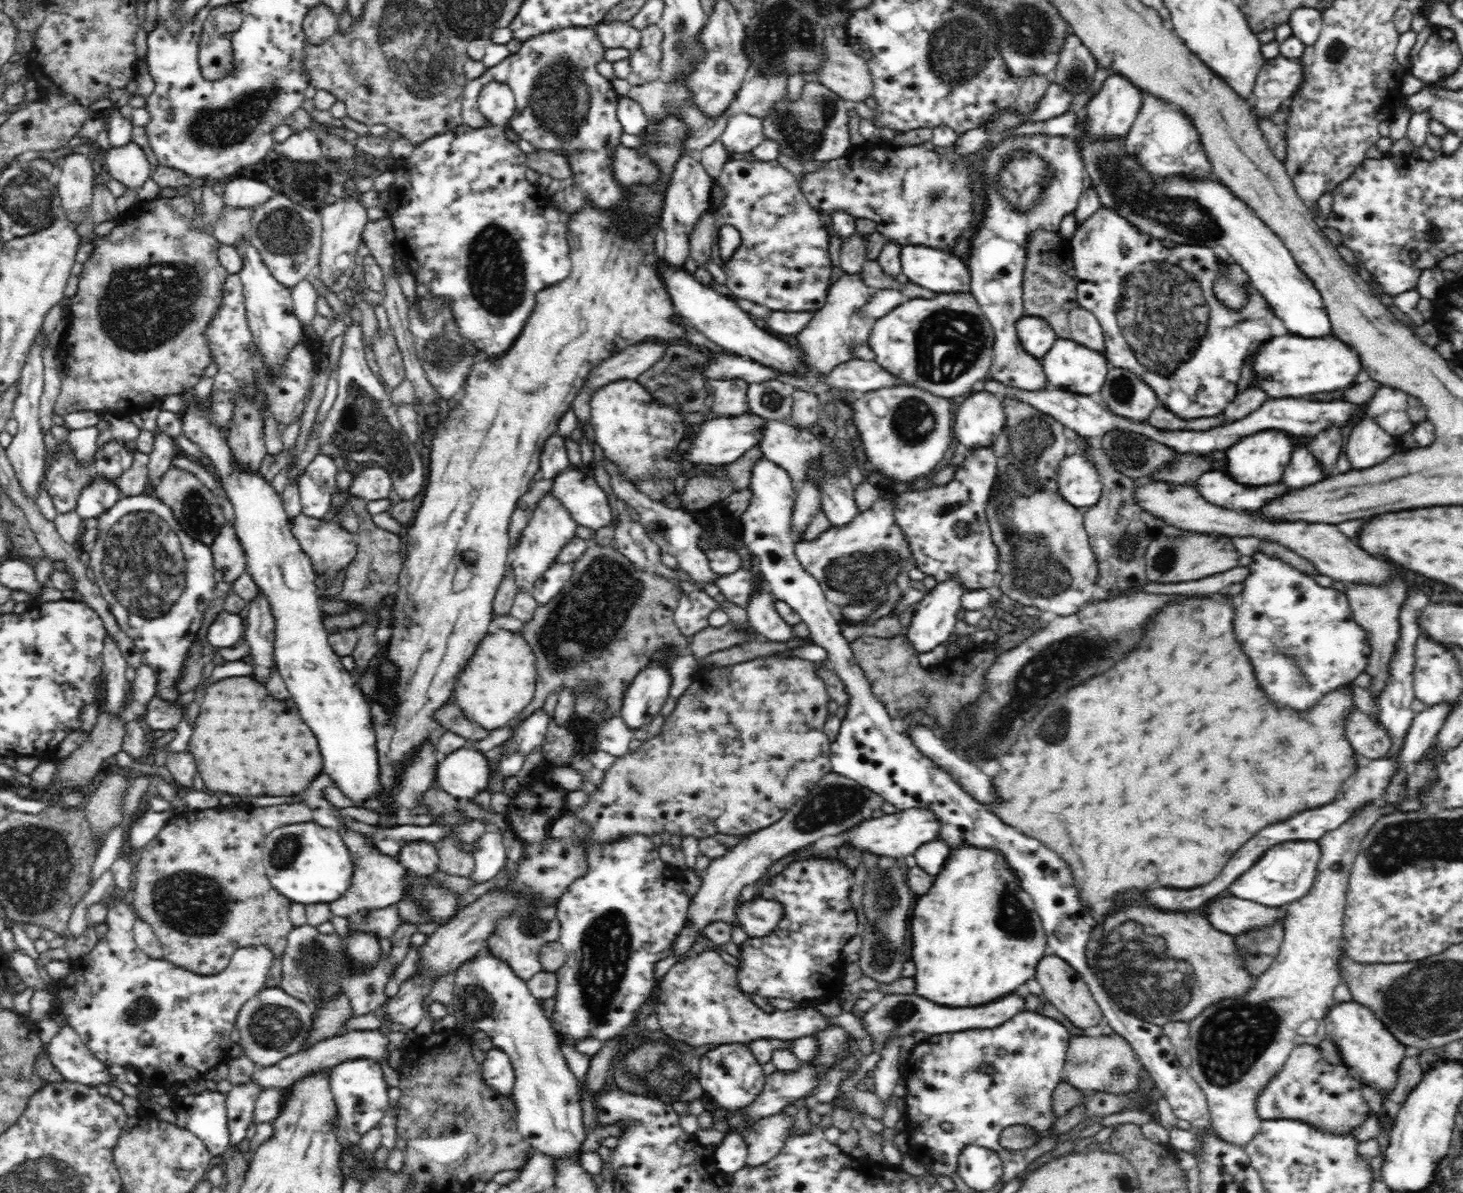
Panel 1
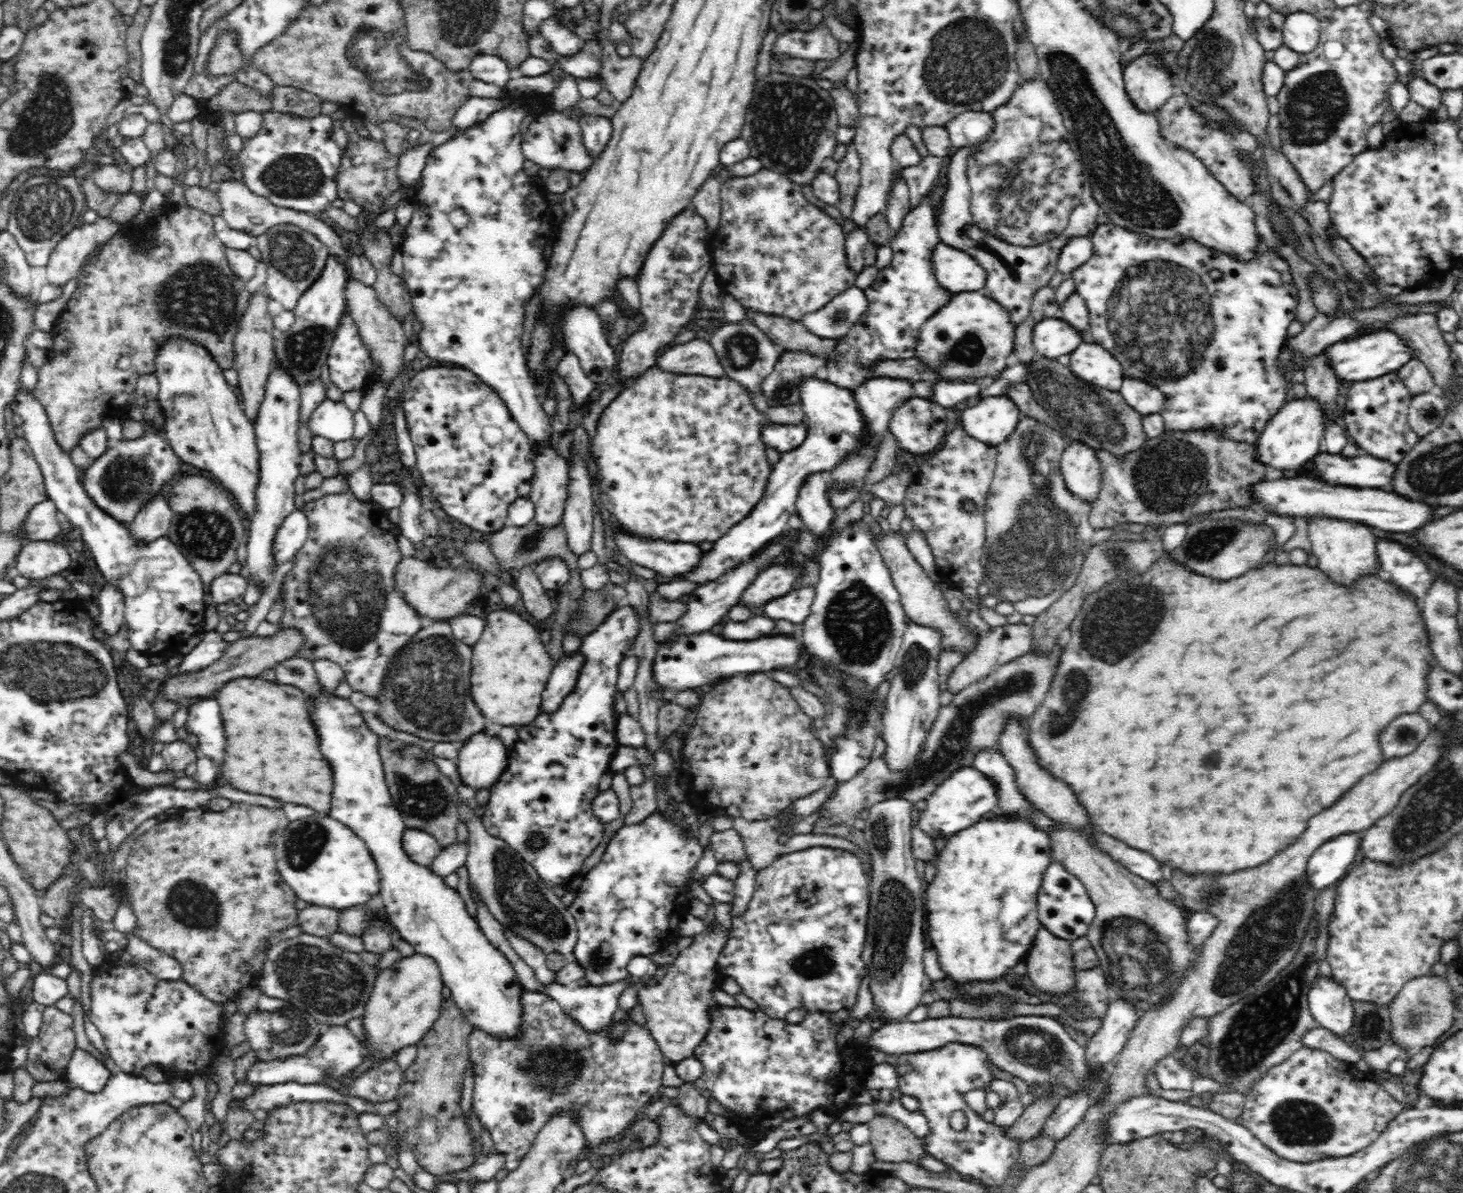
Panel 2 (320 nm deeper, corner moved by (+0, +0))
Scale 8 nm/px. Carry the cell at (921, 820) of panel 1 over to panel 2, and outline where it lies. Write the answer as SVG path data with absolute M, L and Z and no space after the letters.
M960 768L923 802L920 818L914 825L932 838L949 838L958 831L980 822L986 812L997 809L998 794L993 780L986 778L976 768Z

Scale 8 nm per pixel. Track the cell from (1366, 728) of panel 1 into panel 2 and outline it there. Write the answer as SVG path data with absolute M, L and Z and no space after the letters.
M1419 713L1400 714L1378 736L1386 760L1402 758L1426 738L1433 726Z

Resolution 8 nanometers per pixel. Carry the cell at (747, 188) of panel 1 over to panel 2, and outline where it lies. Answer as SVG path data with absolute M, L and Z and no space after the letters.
M762 167L756 174L750 176L733 176L728 179L722 186L720 191L721 198L721 216L718 228L711 233L708 239L710 244L710 255L713 259L712 269L717 274L720 281L720 287L724 293L732 295L736 300L740 301L742 306L752 311L758 311L764 315L783 316L792 320L803 320L805 314L816 312L825 304L828 304L836 296L854 287L857 275L847 266L844 229L842 223L838 220L835 213L825 212L819 207L815 207L802 194L801 185L793 180L786 178L782 173L771 171Z

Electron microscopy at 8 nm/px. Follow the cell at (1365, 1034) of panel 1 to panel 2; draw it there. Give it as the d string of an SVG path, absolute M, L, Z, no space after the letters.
M1321 976L1314 983L1313 990L1309 993L1309 1008L1320 1027L1326 1028L1332 1035L1350 1032L1354 1020L1353 1001L1347 996L1345 988L1340 987L1328 976Z

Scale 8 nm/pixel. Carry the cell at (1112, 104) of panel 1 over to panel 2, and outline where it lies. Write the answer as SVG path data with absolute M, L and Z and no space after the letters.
M1140 56L1128 61L1123 68L1126 96L1135 110L1155 113L1178 93L1174 77L1162 69L1159 60Z

